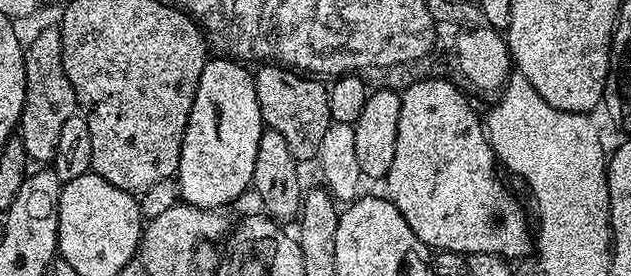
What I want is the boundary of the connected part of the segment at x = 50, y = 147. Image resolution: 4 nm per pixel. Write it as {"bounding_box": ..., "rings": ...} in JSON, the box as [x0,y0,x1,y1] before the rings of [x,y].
{"bounding_box":[17,28,77,163],"rings":[[[58,28],[43,29],[31,42],[28,40],[23,58],[25,107],[21,111],[17,136],[32,162],[51,163],[57,155],[57,142],[64,123],[77,113],[73,83],[69,83],[69,75],[65,75],[65,67],[61,63],[61,35]]]}

